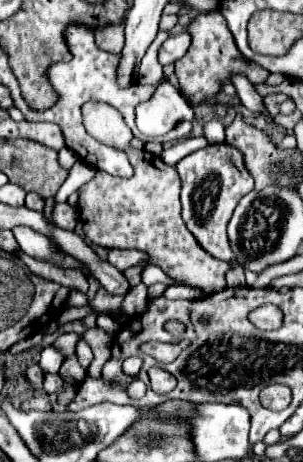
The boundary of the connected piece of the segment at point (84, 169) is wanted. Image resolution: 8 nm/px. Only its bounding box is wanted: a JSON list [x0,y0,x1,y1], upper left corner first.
[54,160,96,204]

